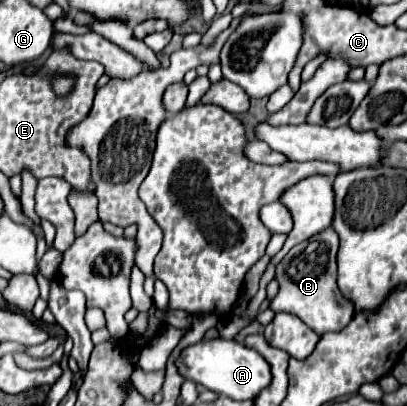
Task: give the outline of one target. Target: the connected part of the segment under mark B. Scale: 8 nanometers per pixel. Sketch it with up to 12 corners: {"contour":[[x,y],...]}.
{"contour":[[333,229],[275,265],[269,307],[317,335],[341,331],[353,305],[339,293]]}

